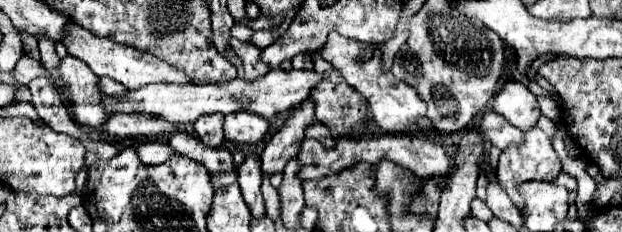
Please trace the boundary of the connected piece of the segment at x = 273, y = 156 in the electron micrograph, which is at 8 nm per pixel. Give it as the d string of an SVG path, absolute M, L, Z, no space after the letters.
M307 99L303 101L293 115L289 115L283 123L283 127L267 141L267 147L261 153L263 171L273 175L275 171L283 171L283 167L289 163L289 157L297 157L301 151L301 141L305 127L315 125L315 101Z

